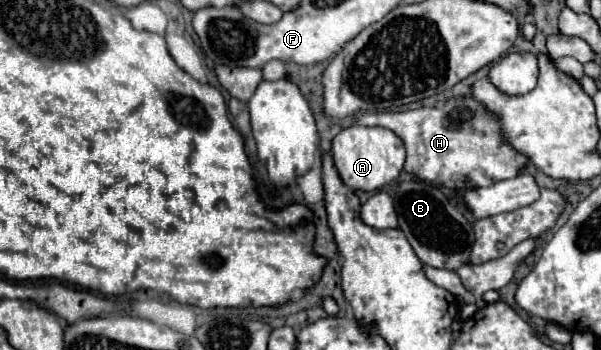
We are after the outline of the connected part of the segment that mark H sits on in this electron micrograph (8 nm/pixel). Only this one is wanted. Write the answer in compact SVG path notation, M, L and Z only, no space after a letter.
M449 98L439 108L417 108L417 110L405 110L405 112L363 112L355 116L355 124L363 126L381 126L391 132L395 132L407 150L405 170L421 180L443 184L449 190L463 190L463 188L479 188L479 186L491 186L493 182L515 178L519 170L527 164L521 154L513 154L505 142L501 142L501 134L497 134L497 122L473 102L473 98Z

